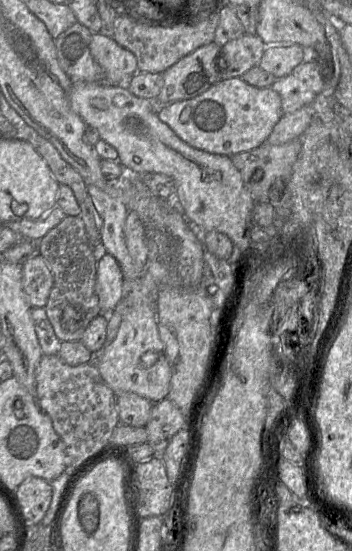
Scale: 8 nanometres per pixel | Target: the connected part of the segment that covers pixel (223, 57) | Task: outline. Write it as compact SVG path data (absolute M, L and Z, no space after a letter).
M245 33L228 41L217 57L219 79L241 77L249 69L258 66L266 45L258 35Z

